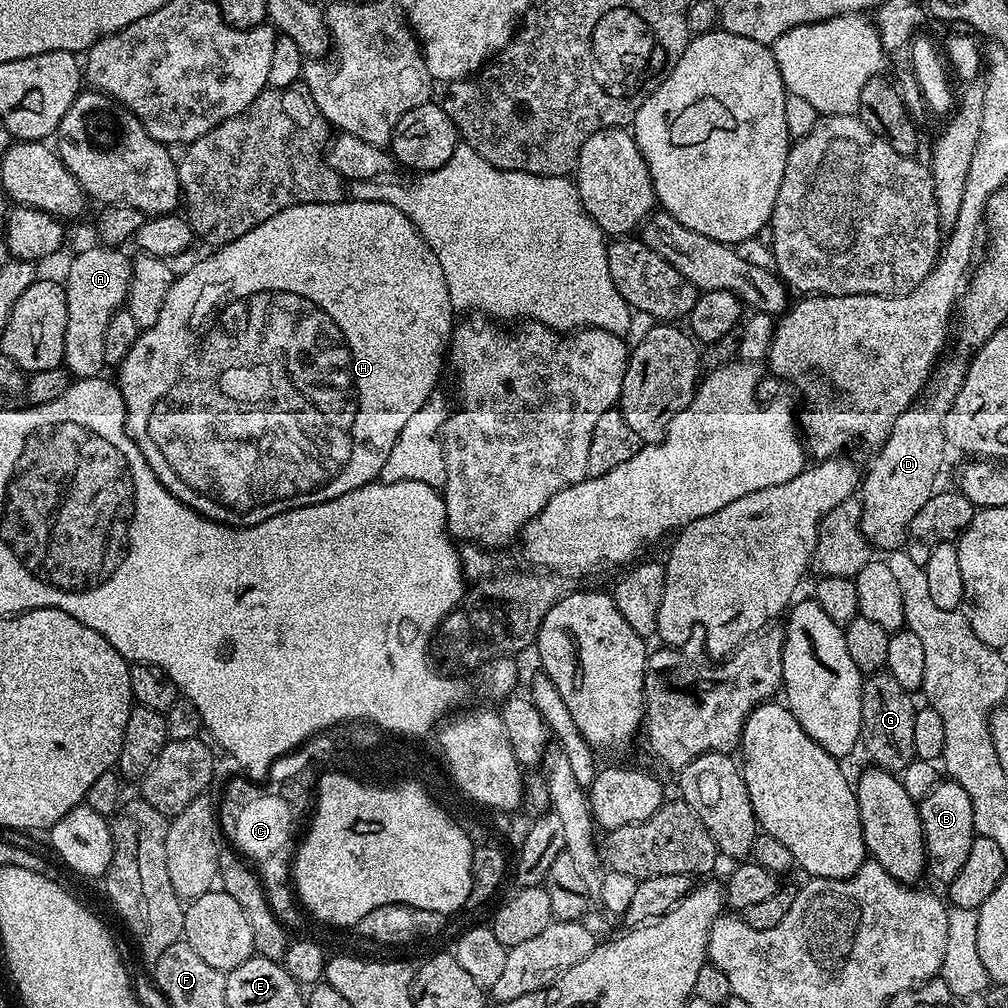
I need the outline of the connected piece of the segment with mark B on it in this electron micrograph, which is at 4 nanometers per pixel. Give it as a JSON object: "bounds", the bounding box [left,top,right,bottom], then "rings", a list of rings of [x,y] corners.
{"bounds":[918,778,977,886],"rings":[[[944,778],[918,801],[918,807],[924,835],[927,875],[932,875],[940,886],[947,886],[958,875],[958,870],[962,870],[966,858],[970,855],[972,840],[977,835],[974,826],[974,806],[970,806],[970,798],[966,790],[958,786],[958,782]]]}

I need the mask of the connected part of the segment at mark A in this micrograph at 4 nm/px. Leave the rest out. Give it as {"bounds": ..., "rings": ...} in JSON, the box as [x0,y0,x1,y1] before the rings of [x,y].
{"bounds":[63,246,132,380],"rings":[[[95,246],[84,248],[68,264],[68,280],[63,281],[66,294],[66,346],[64,347],[63,367],[77,380],[85,380],[91,376],[100,376],[105,371],[104,355],[106,342],[104,331],[115,312],[125,307],[128,298],[128,287],[132,281],[132,260],[116,246]]]}

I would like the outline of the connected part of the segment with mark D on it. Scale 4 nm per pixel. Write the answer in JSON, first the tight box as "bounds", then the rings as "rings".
{"bounds":[862,356,968,554],"rings":[[[952,356],[941,359],[937,363],[927,385],[926,395],[917,399],[915,404],[907,408],[894,422],[890,434],[879,447],[872,465],[866,468],[862,476],[862,530],[864,537],[868,539],[873,549],[882,550],[887,554],[903,549],[908,543],[908,531],[910,522],[918,515],[918,510],[930,502],[932,493],[937,491],[936,479],[944,468],[944,452],[946,453],[946,441],[944,438],[944,416],[950,410],[958,390],[962,390],[962,382],[968,373],[968,360],[965,357]]]}

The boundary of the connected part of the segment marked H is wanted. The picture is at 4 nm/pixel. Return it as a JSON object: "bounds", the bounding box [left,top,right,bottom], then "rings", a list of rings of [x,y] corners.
{"bounds":[118,198,454,528],"rings":[[[345,198],[336,204],[295,204],[278,214],[274,218],[266,218],[250,234],[242,234],[229,244],[221,244],[215,249],[213,256],[192,264],[184,273],[177,275],[172,281],[170,290],[166,294],[166,302],[162,302],[162,310],[158,314],[158,322],[154,322],[152,328],[141,331],[139,338],[130,346],[126,358],[118,366],[120,380],[118,387],[124,405],[128,411],[128,433],[133,442],[142,450],[146,462],[150,462],[150,470],[186,506],[193,508],[198,514],[202,514],[207,520],[217,520],[219,524],[230,524],[233,528],[249,528],[258,522],[266,522],[266,518],[274,518],[274,514],[282,514],[291,508],[310,506],[318,502],[330,502],[330,498],[338,498],[342,494],[350,494],[350,490],[358,490],[358,486],[366,486],[373,483],[379,477],[382,466],[386,466],[386,458],[390,458],[390,450],[394,450],[394,442],[398,434],[402,434],[402,426],[417,412],[437,391],[436,383],[440,380],[440,371],[446,368],[446,353],[452,343],[452,330],[454,327],[454,309],[450,302],[450,294],[446,290],[446,278],[442,274],[442,266],[438,266],[438,258],[432,247],[425,242],[422,234],[412,225],[412,220],[402,214],[402,210],[394,210],[386,202],[374,202],[373,200],[354,200]]]}

